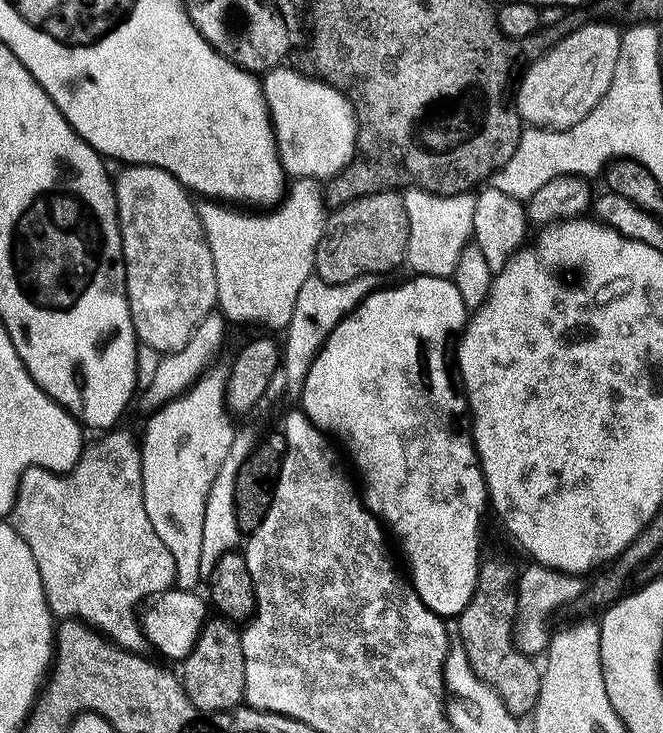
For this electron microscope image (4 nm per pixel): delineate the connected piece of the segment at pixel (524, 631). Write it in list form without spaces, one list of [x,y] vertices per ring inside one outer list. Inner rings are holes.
[[[529,563],[529,568],[519,573],[516,593],[518,594],[519,610],[516,612],[516,645],[527,656],[540,658],[547,653],[550,631],[548,619],[559,608],[572,604],[583,597],[586,592],[586,580],[583,575],[575,572],[563,572],[557,568],[548,568],[544,564]]]

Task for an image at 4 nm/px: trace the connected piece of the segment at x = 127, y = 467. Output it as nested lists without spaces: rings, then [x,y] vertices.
[[[112,430],[112,431],[109,431],[107,433],[107,435],[105,435],[108,437],[106,437],[104,440],[104,449],[101,450],[100,457],[98,457],[96,460],[96,465],[94,465],[93,468],[89,470],[88,477],[86,477],[84,481],[71,480],[73,477],[68,474],[41,475],[44,477],[42,477],[41,480],[37,482],[36,489],[33,490],[32,497],[30,497],[28,500],[28,509],[26,509],[24,512],[24,528],[22,527],[22,535],[23,535],[24,539],[28,541],[28,544],[31,546],[32,551],[36,553],[36,558],[40,562],[40,572],[43,574],[45,581],[47,581],[47,583],[50,585],[51,599],[53,601],[55,601],[55,603],[57,605],[59,605],[58,603],[60,603],[61,606],[64,607],[65,610],[68,611],[70,615],[77,616],[78,619],[84,620],[84,621],[80,621],[80,622],[83,622],[85,625],[99,628],[100,631],[103,632],[105,636],[107,636],[109,639],[115,641],[116,643],[121,644],[122,647],[130,648],[133,650],[140,650],[140,649],[143,649],[143,647],[142,647],[143,645],[145,646],[146,639],[145,639],[144,629],[142,627],[141,621],[138,619],[138,612],[137,612],[137,616],[136,616],[136,607],[138,607],[140,604],[140,592],[138,589],[136,589],[136,584],[140,588],[144,588],[144,587],[158,588],[157,590],[167,589],[169,587],[170,583],[168,583],[168,580],[166,577],[164,577],[164,575],[168,575],[168,576],[170,576],[170,578],[175,577],[177,575],[178,560],[177,560],[177,557],[175,555],[173,555],[173,553],[170,551],[169,541],[167,539],[163,540],[163,538],[160,537],[160,532],[158,529],[156,529],[156,524],[154,521],[152,521],[151,514],[148,513],[148,494],[149,494],[149,498],[150,498],[150,492],[149,492],[149,489],[148,489],[148,492],[146,489],[144,489],[144,456],[142,453],[140,453],[140,448],[138,445],[136,445],[135,438],[132,437],[131,434],[128,432],[120,432],[120,431],[121,430]]]

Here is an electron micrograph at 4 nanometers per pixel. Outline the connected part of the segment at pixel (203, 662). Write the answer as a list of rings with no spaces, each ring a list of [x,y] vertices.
[[[227,619],[213,620],[207,623],[200,640],[196,692],[194,688],[196,706],[204,714],[230,712],[241,707],[245,703],[248,691],[248,659],[244,656],[244,637],[241,629]]]

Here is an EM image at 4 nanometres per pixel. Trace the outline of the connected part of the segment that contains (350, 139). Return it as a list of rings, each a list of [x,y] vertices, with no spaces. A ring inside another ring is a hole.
[[[288,67],[271,68],[262,80],[280,160],[289,177],[309,176],[324,182],[338,175],[357,155],[356,109],[338,89],[325,84],[315,75],[303,76]]]

